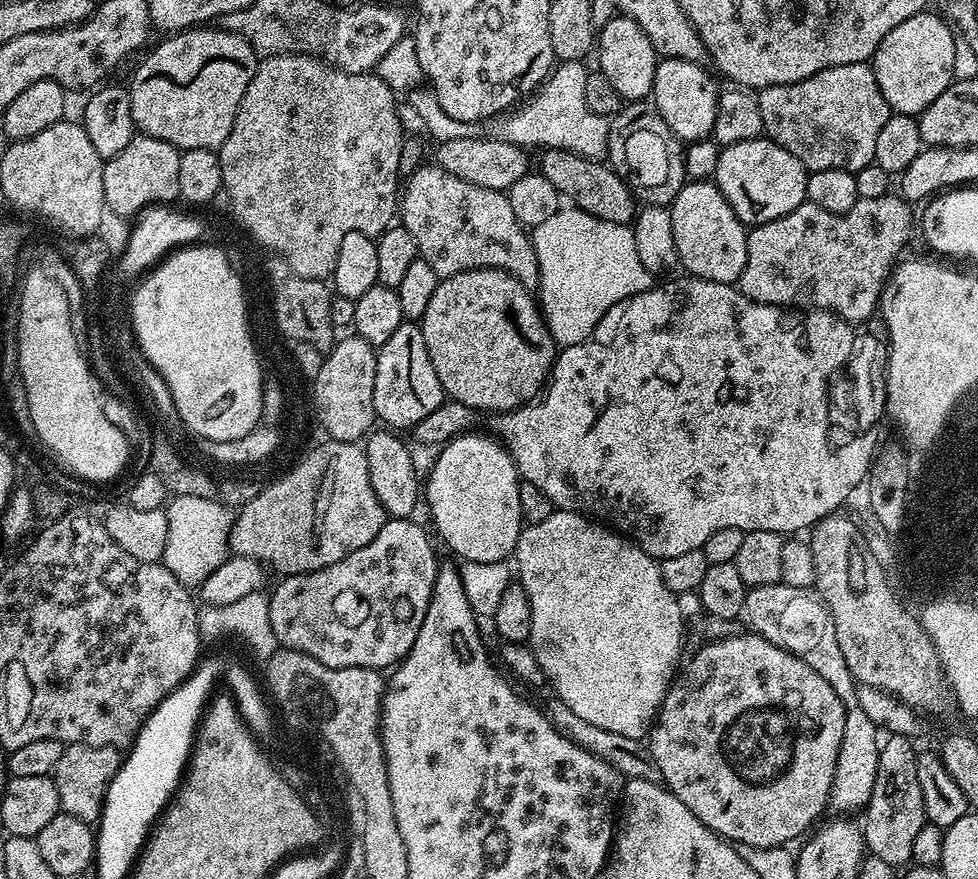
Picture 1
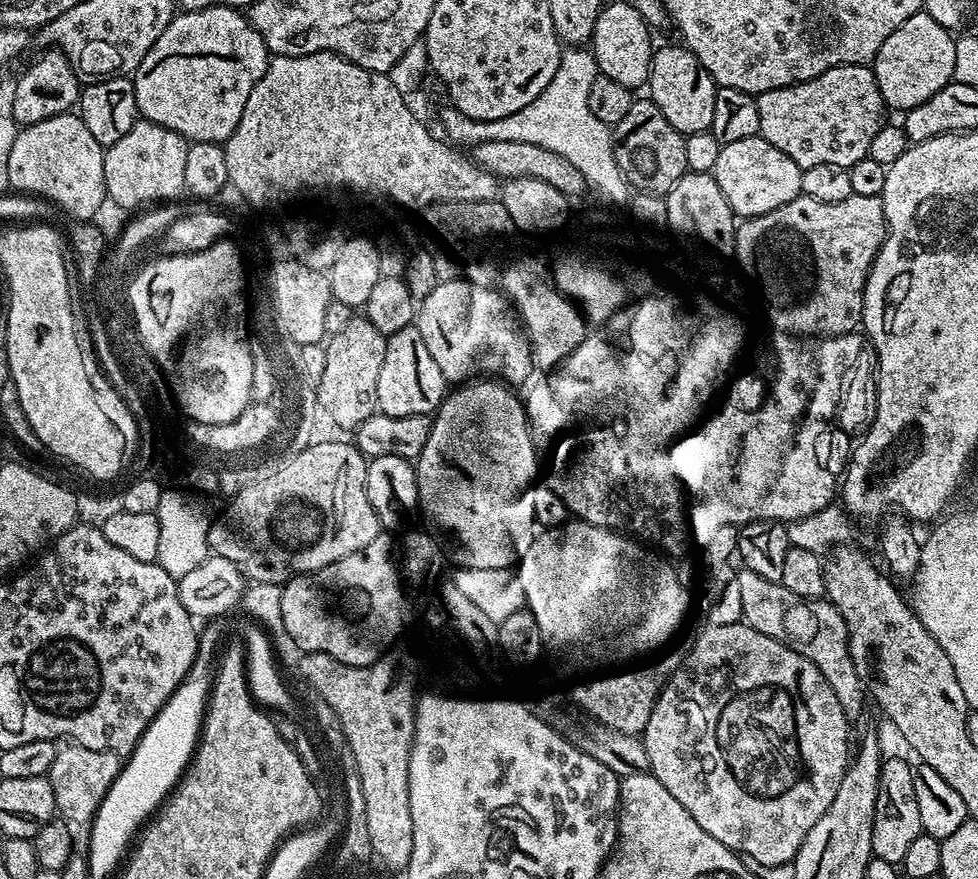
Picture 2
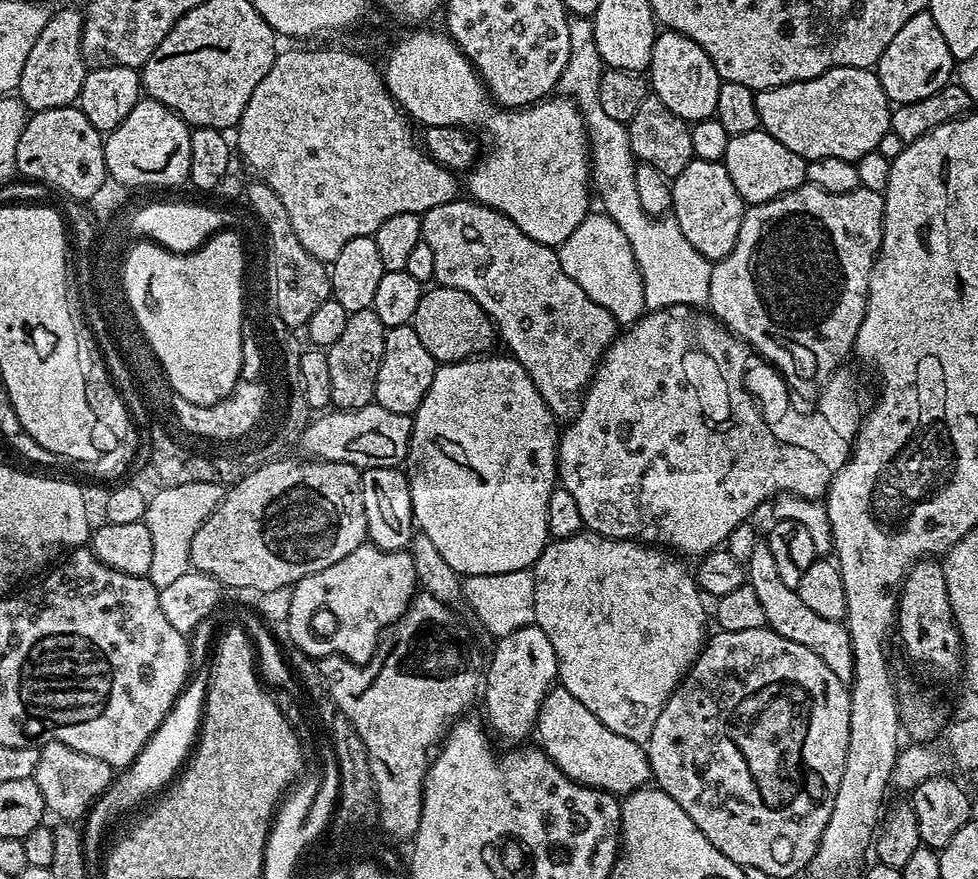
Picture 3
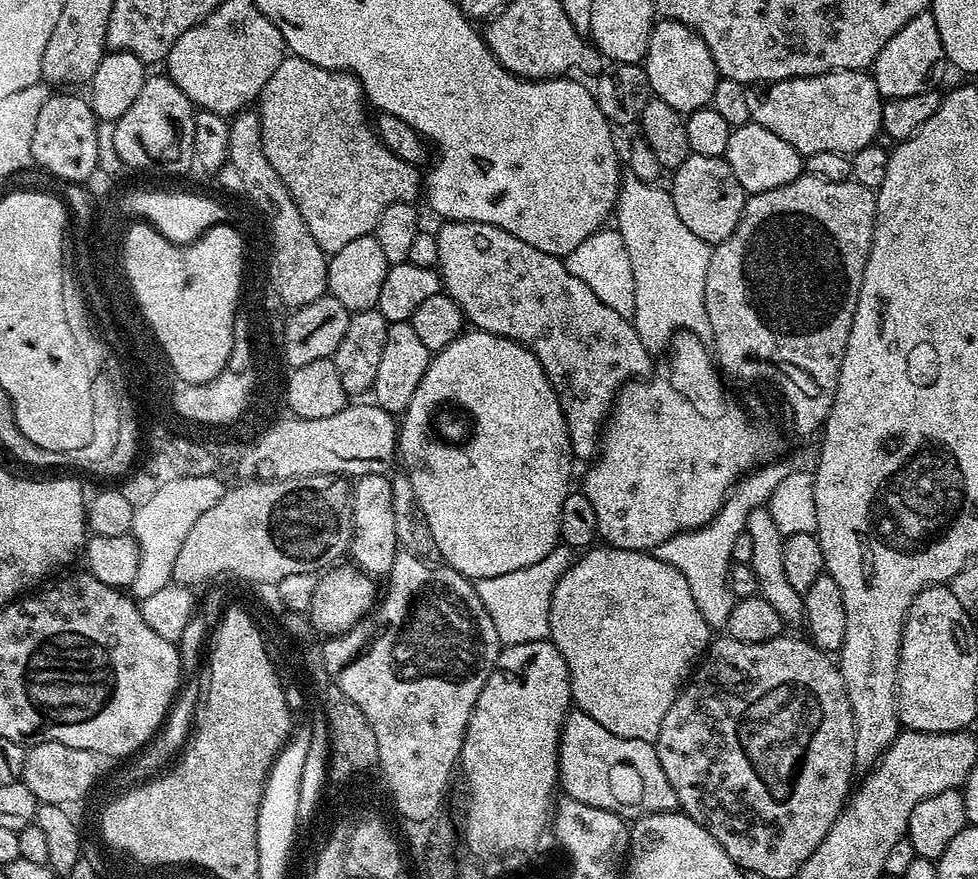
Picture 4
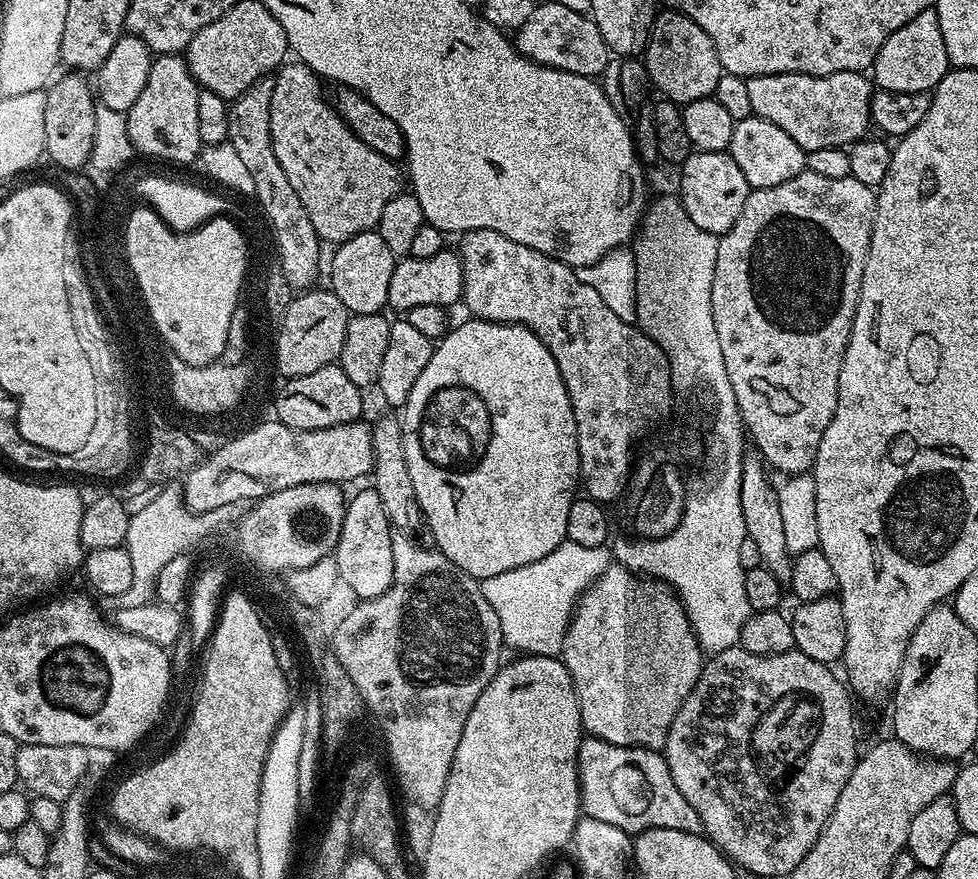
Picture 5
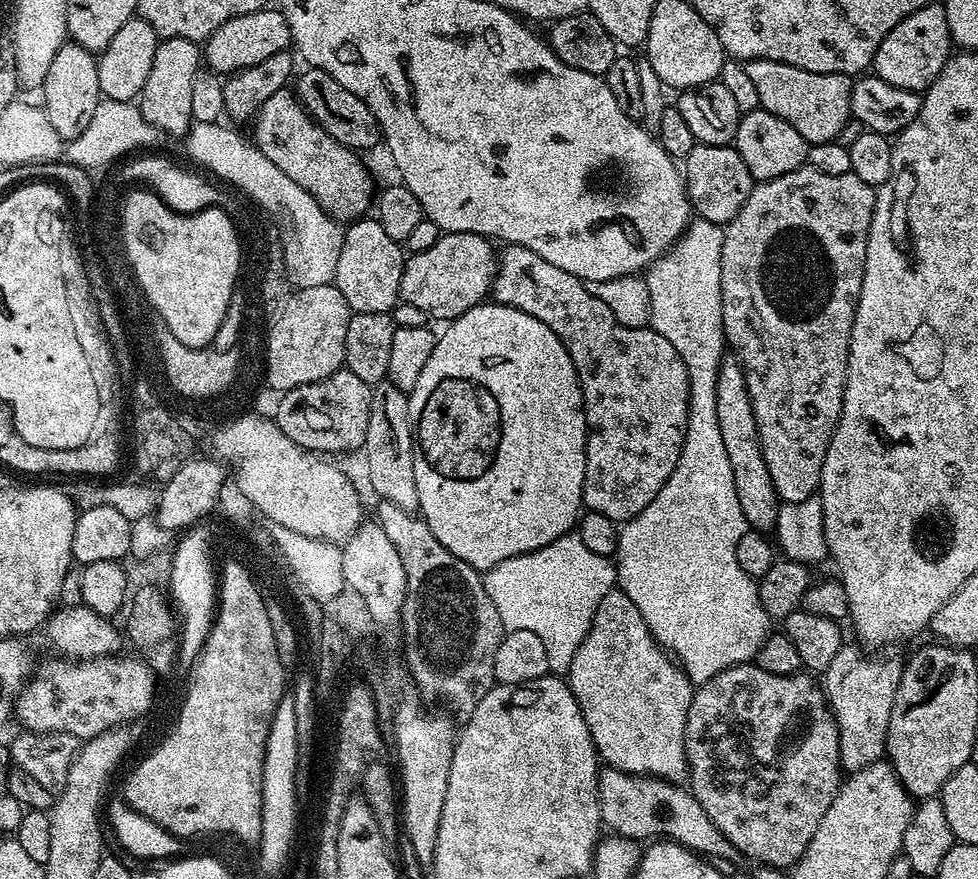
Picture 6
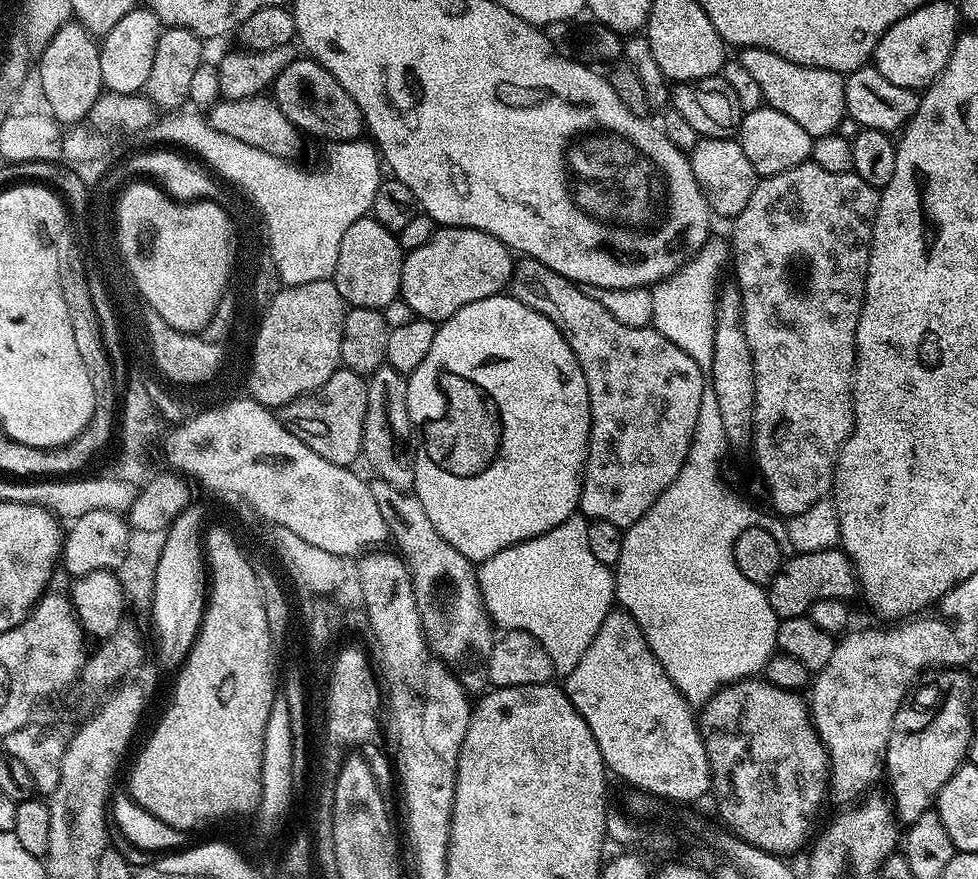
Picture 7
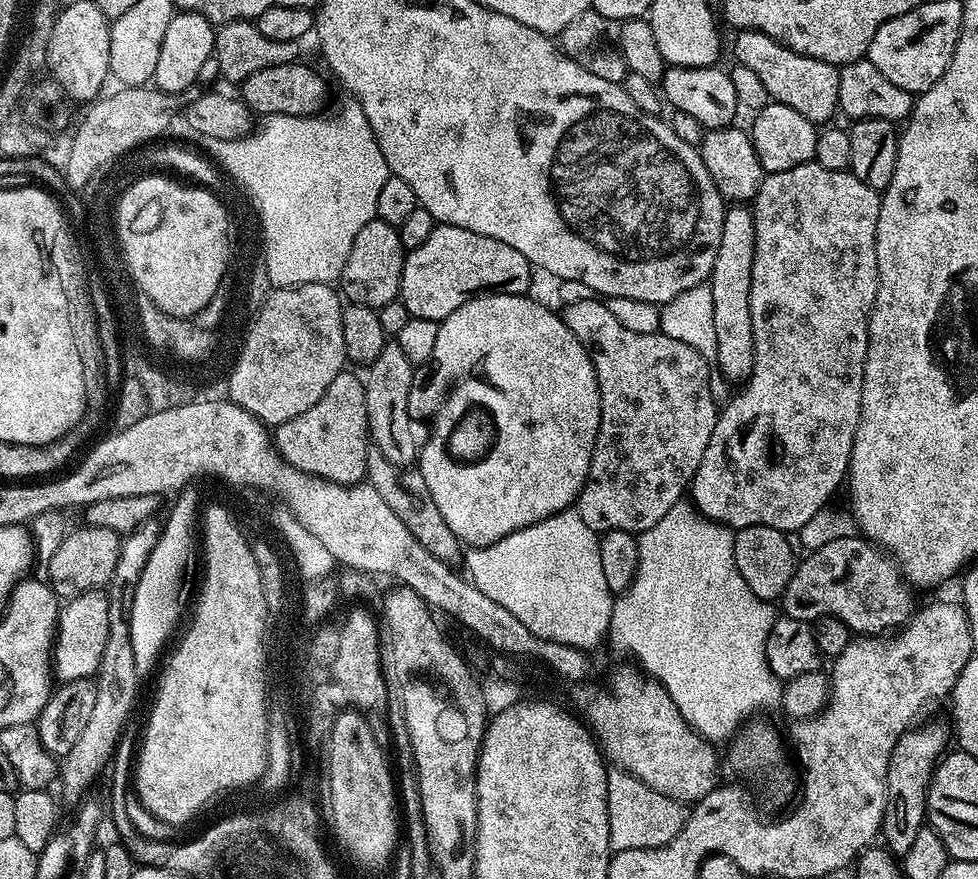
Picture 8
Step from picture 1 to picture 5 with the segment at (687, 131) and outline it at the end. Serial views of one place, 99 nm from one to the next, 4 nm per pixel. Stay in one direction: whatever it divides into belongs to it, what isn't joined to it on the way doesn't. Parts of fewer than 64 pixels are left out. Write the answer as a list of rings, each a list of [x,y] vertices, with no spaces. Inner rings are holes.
[[[671,10],[657,11],[642,63],[647,68],[647,79],[653,85],[656,83],[667,99],[681,106],[713,95],[722,74],[718,50],[714,42],[710,42],[710,34],[706,34],[698,22],[686,18],[686,14]]]

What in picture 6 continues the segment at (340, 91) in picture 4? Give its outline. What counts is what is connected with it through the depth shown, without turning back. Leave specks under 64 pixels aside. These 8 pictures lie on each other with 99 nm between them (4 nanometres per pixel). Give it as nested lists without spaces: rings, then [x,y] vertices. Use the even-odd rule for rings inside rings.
[[[283,88],[278,94],[270,94],[257,110],[251,128],[256,149],[266,154],[286,178],[294,178],[294,182],[298,182],[298,186],[313,196],[318,206],[337,222],[359,220],[367,213],[364,212],[367,208],[369,211],[373,207],[372,176],[360,161],[361,153],[342,146],[342,142],[330,138],[322,126],[315,124],[297,100],[295,91]]]

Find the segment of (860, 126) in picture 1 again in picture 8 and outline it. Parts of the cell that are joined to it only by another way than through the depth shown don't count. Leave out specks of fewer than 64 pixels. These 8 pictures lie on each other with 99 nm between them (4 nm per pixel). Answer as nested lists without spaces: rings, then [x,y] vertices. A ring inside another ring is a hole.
[[[740,30],[735,35],[731,59],[748,67],[764,83],[769,101],[790,106],[790,110],[798,110],[802,118],[817,126],[827,125],[831,121],[828,119],[834,114],[837,115],[840,107],[838,102],[840,68],[837,65],[827,64],[818,58],[810,58],[806,54],[798,54],[761,32]]]

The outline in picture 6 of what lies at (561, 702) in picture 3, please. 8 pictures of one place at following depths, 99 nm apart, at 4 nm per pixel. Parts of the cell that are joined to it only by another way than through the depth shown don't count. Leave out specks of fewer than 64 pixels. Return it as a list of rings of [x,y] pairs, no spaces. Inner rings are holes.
[[[601,767],[598,802],[603,827],[633,842],[663,838],[705,858],[721,856],[724,860],[737,859],[735,846],[722,834],[722,830],[718,830],[718,826],[714,826],[714,822],[710,822],[710,814],[698,806],[698,798],[694,798],[687,787],[680,787],[684,786],[662,780],[659,776],[641,776],[617,768]]]

